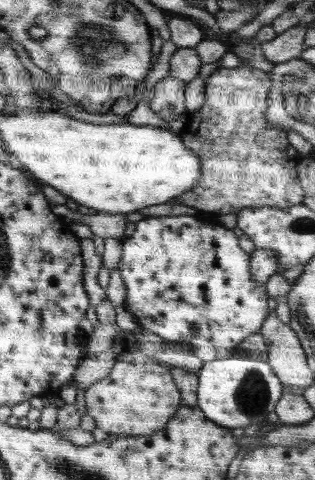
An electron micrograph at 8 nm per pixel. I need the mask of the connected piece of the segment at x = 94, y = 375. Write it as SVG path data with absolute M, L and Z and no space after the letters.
M108 349L104 353L96 353L93 358L85 356L79 364L79 368L74 372L73 385L76 389L86 391L92 383L104 379L110 373L116 359L117 355L113 353L112 349Z

